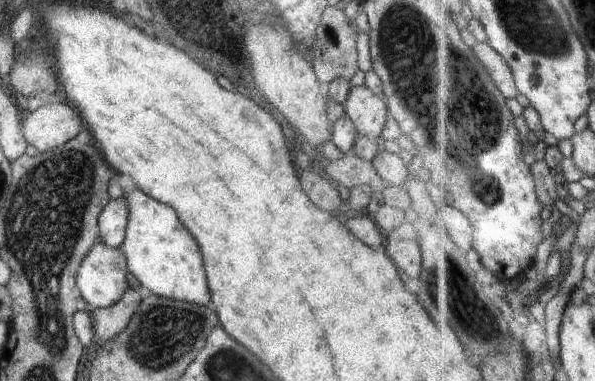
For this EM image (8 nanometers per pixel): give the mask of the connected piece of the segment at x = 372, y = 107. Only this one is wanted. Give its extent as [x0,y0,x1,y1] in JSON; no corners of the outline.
[343,85,389,141]

